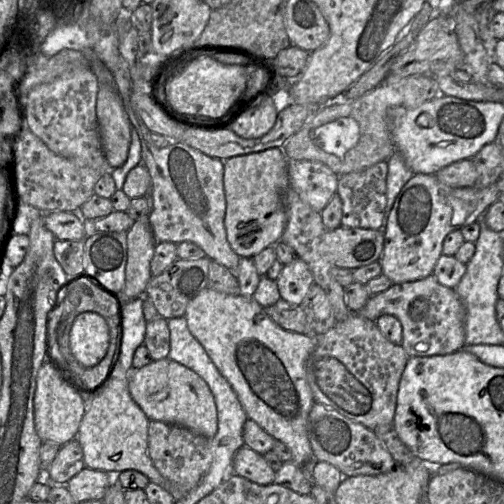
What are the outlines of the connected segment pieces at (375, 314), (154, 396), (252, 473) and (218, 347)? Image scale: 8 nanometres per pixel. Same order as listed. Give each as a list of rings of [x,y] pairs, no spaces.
[[[433,274],[416,281],[392,284],[389,289],[371,296],[358,313],[374,321],[384,314],[397,317],[403,329],[401,345],[409,357],[450,354],[465,345],[465,306],[455,288],[442,285]]]
[[[169,358],[153,360],[130,372],[128,388],[149,420],[183,426],[209,439],[217,433],[214,396],[205,380],[186,366]]]
[[[243,445],[233,457],[234,474],[242,476],[259,485],[274,483],[275,471],[263,455]]]
[[[210,287],[203,289],[189,302],[184,317],[191,334],[204,347],[219,372],[235,391],[248,418],[274,439],[288,446],[295,464],[310,469],[316,460],[309,442],[307,424],[315,400],[307,380],[305,363],[316,346],[315,336],[282,328],[252,297],[239,293],[226,294]]]

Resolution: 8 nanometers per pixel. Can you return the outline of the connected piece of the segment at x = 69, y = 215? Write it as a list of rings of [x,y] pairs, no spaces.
[[[54,211],[43,214],[45,227],[60,240],[85,239],[83,217],[78,212]]]

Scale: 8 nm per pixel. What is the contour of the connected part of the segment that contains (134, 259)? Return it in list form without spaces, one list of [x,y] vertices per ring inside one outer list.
[[[148,215],[135,220],[127,232],[127,264],[125,270],[125,285],[121,292],[122,304],[124,300],[131,300],[137,297],[144,297],[149,281],[152,278],[150,263],[154,255],[156,239],[152,233]]]

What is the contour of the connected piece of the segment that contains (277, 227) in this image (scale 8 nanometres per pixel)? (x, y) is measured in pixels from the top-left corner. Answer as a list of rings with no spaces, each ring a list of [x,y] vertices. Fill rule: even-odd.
[[[269,148],[224,161],[224,226],[231,248],[241,258],[253,258],[281,239],[287,222],[284,195],[290,187],[288,162],[283,148]]]

